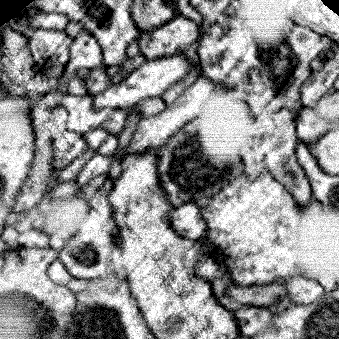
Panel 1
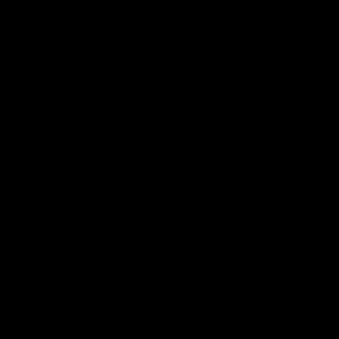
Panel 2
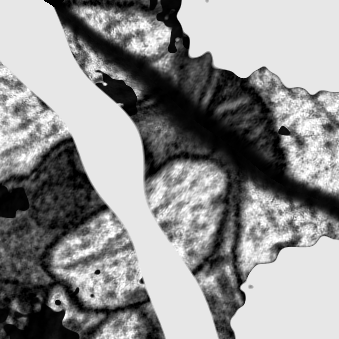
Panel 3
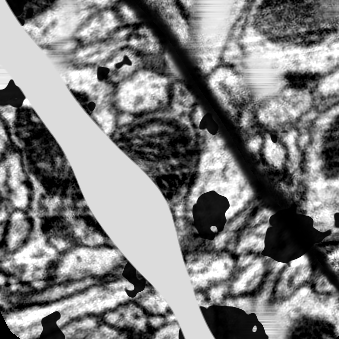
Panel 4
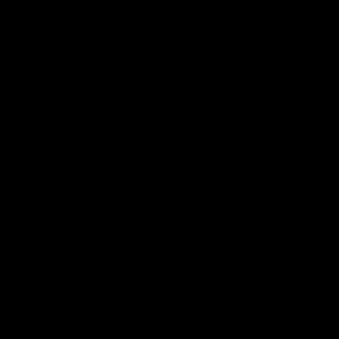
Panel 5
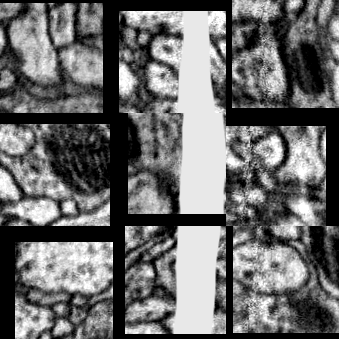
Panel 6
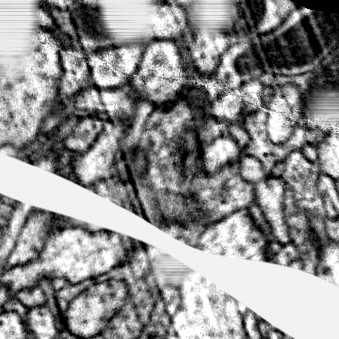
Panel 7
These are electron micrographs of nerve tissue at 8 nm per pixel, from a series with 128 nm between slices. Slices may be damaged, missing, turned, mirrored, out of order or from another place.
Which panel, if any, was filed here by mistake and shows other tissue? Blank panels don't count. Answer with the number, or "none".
3

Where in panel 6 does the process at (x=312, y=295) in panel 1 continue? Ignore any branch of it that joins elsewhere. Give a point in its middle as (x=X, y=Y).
(x=174, y=50)

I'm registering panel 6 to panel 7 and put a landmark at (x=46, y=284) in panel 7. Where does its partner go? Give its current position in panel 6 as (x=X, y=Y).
(x=28, y=77)

